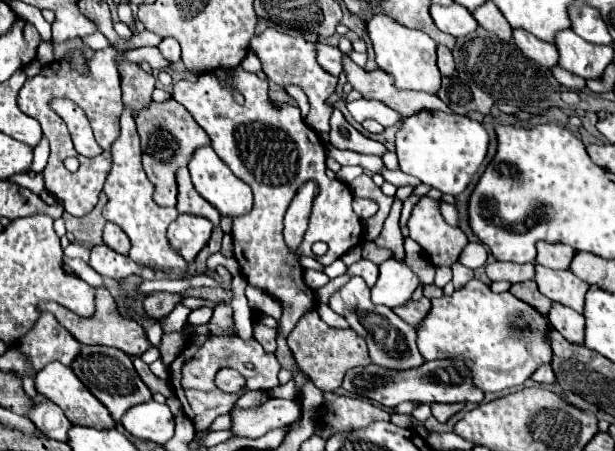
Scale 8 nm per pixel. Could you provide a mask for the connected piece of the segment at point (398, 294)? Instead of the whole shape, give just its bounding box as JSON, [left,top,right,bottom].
[371,260,419,308]

